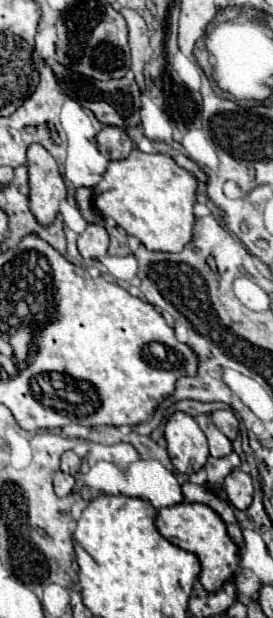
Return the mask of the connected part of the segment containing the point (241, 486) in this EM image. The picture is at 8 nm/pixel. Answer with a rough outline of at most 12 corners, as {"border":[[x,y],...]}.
{"border":[[242,469],[224,481],[228,501],[244,511],[252,503],[252,479]]}

